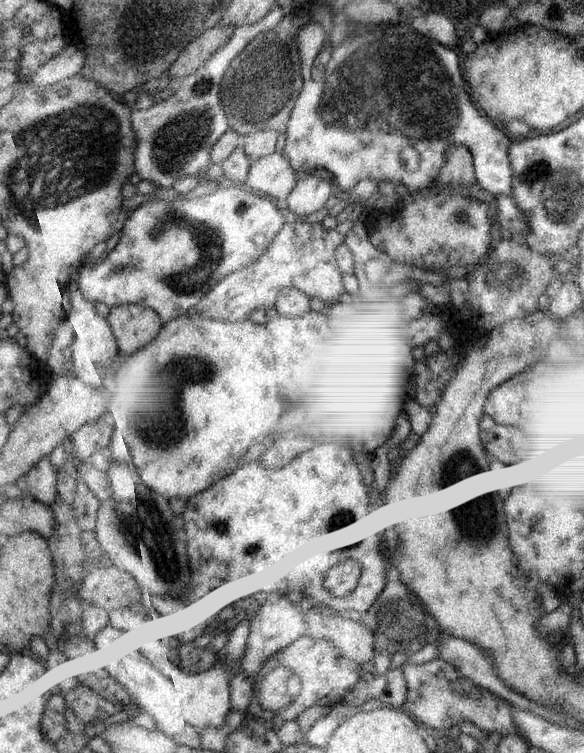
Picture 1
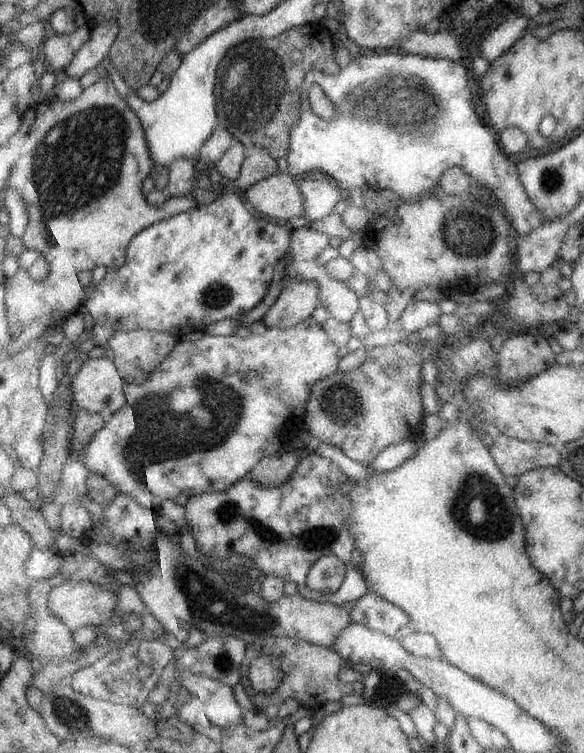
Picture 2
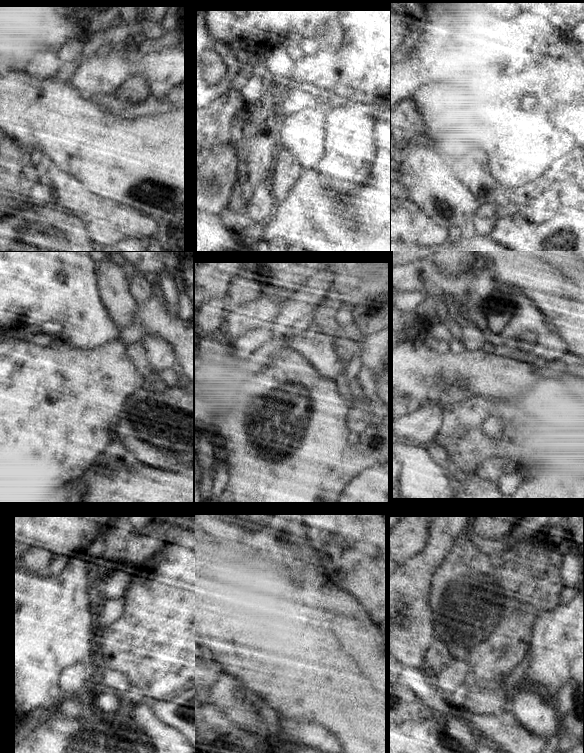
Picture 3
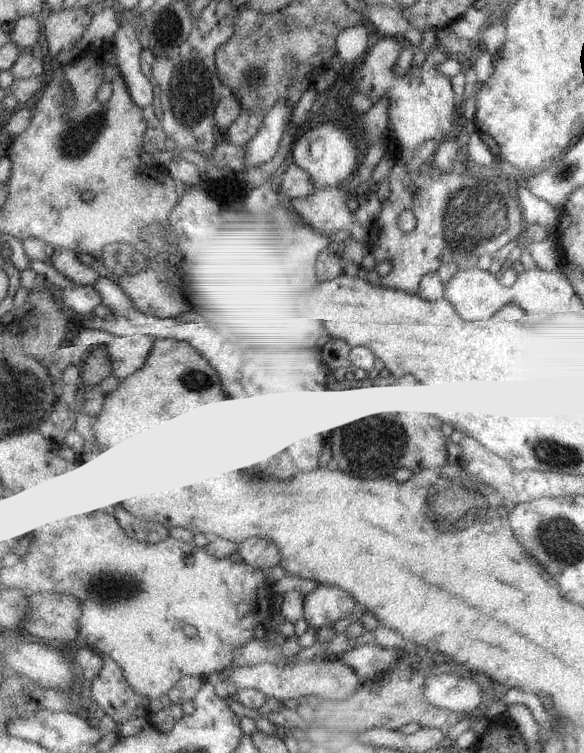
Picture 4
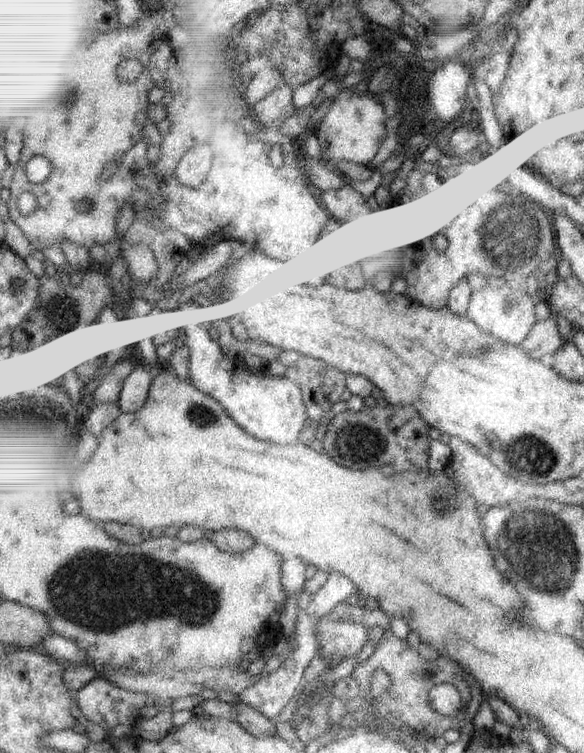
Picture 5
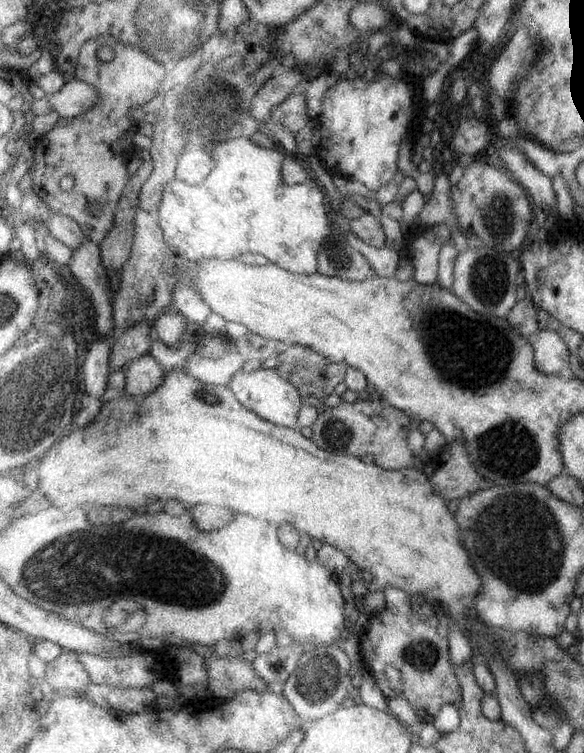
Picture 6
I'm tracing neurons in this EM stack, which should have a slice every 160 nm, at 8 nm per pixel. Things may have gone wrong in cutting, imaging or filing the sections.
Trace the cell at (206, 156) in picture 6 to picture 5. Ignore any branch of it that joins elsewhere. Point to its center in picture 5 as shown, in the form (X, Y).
(196, 165)

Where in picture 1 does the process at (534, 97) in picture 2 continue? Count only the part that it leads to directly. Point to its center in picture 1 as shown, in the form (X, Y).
(532, 74)

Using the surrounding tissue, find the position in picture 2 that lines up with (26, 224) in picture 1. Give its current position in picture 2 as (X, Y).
(33, 238)

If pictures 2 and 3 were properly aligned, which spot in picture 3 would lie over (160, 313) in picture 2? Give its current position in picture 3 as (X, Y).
(365, 75)

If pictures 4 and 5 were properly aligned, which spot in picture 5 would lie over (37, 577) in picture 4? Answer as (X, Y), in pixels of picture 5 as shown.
(24, 584)

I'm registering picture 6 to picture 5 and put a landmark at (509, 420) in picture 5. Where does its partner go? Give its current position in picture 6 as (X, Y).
(496, 407)

